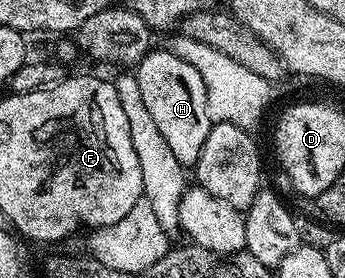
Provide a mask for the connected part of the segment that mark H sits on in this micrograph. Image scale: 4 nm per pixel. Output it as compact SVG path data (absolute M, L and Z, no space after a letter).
M153 49L136 64L134 74L146 110L156 122L166 145L172 149L179 164L185 167L195 166L213 124L206 109L206 85L202 85L198 69L194 69L194 65L186 65L182 57L174 57L172 51Z

